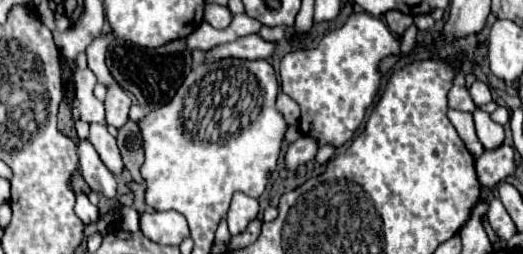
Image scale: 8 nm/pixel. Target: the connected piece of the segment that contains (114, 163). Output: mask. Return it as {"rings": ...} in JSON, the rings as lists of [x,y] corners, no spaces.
{"rings":[[[93,123],[91,125],[91,131],[89,131],[89,141],[95,147],[95,151],[99,153],[101,161],[105,163],[105,167],[113,175],[121,175],[123,169],[125,169],[125,165],[121,161],[121,155],[119,155],[117,143],[115,143],[115,137],[107,131],[107,127],[101,125],[101,123]]]}

